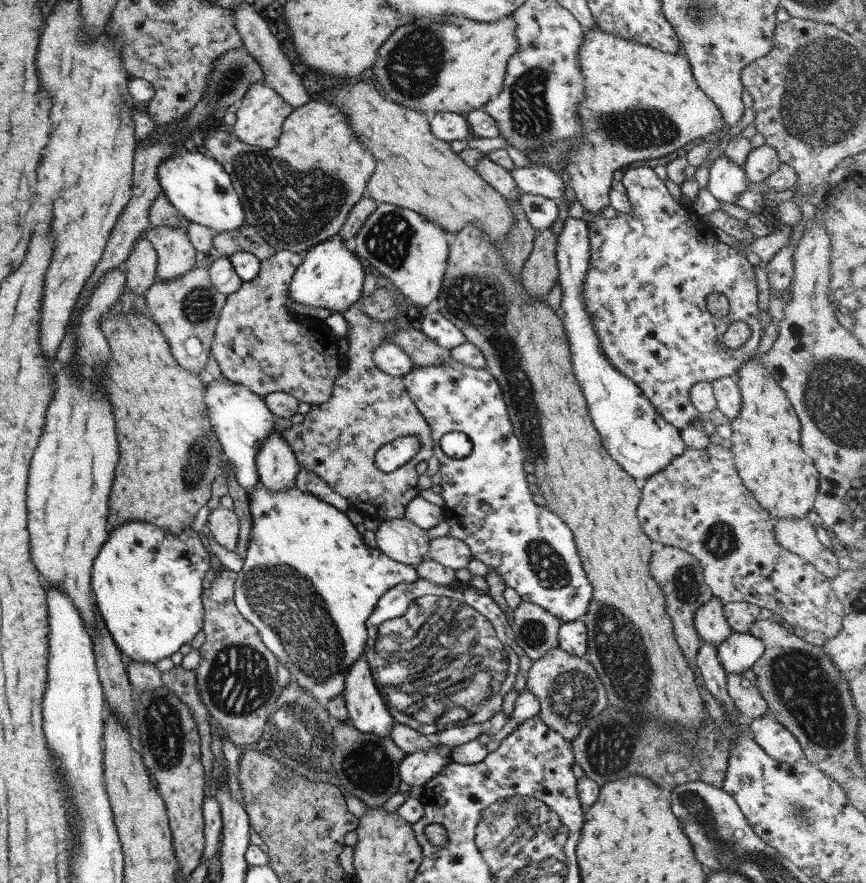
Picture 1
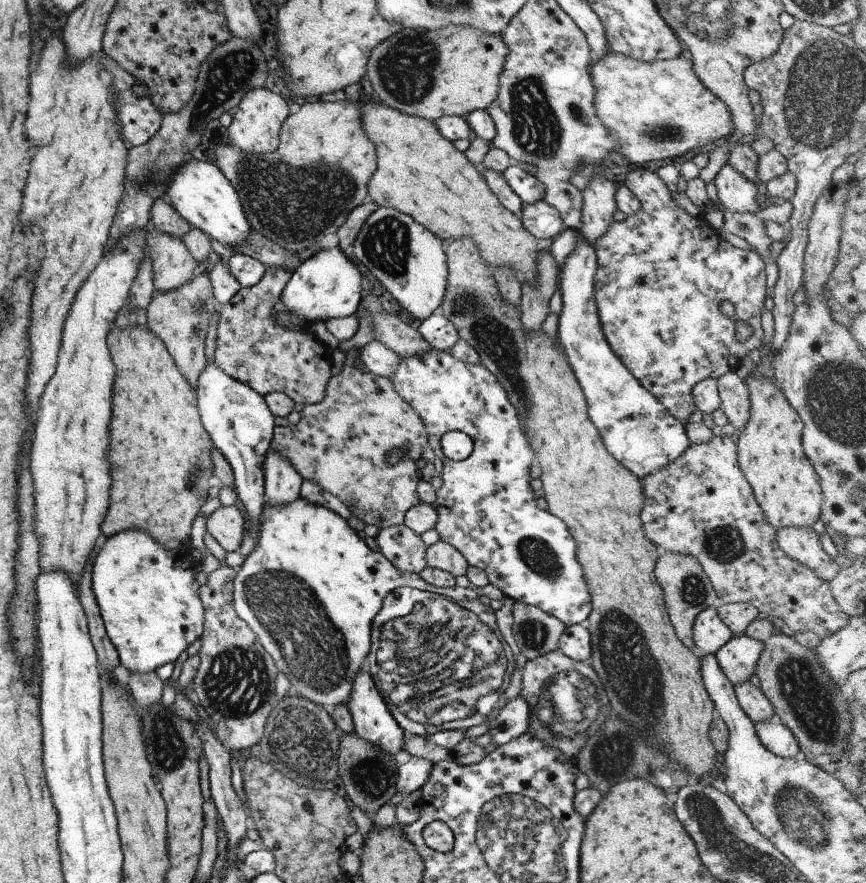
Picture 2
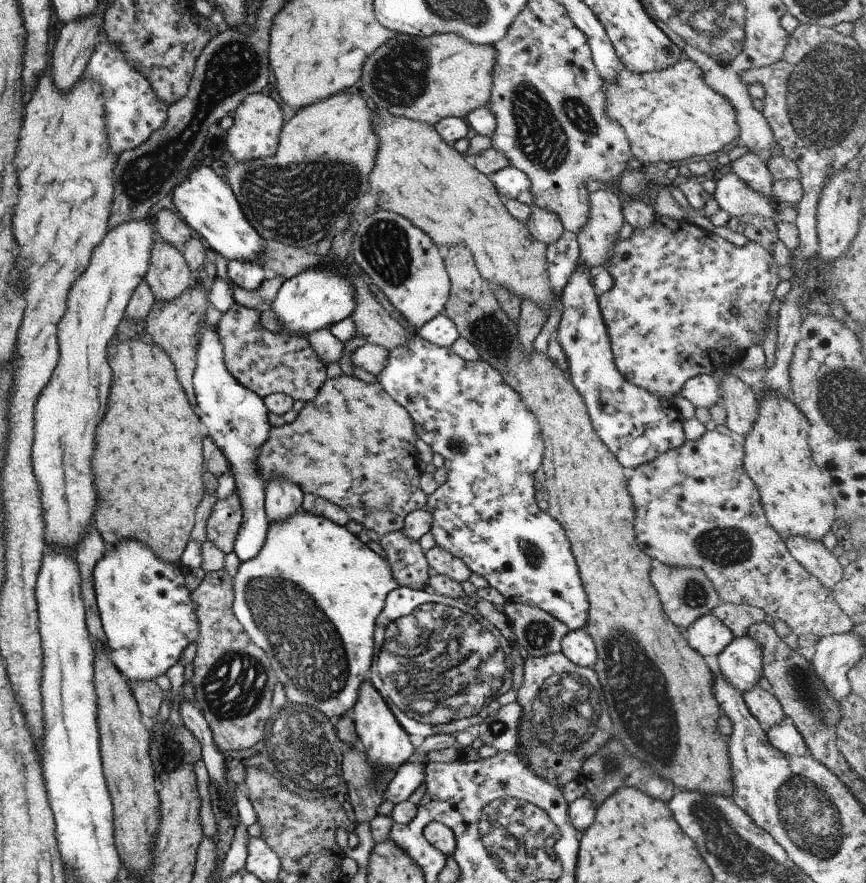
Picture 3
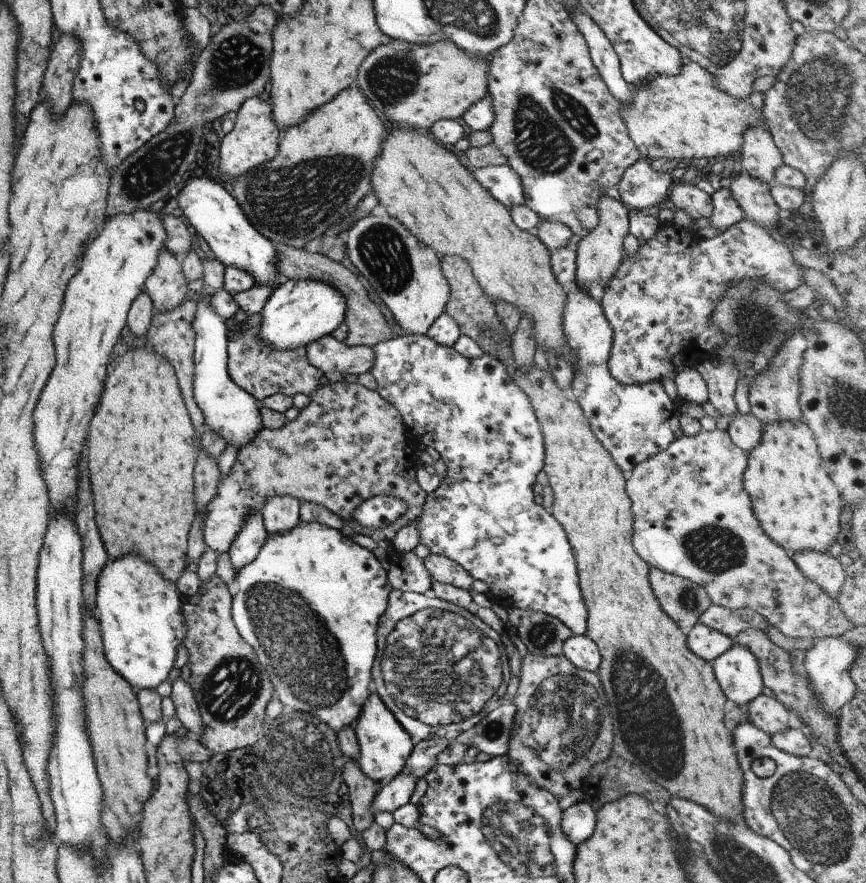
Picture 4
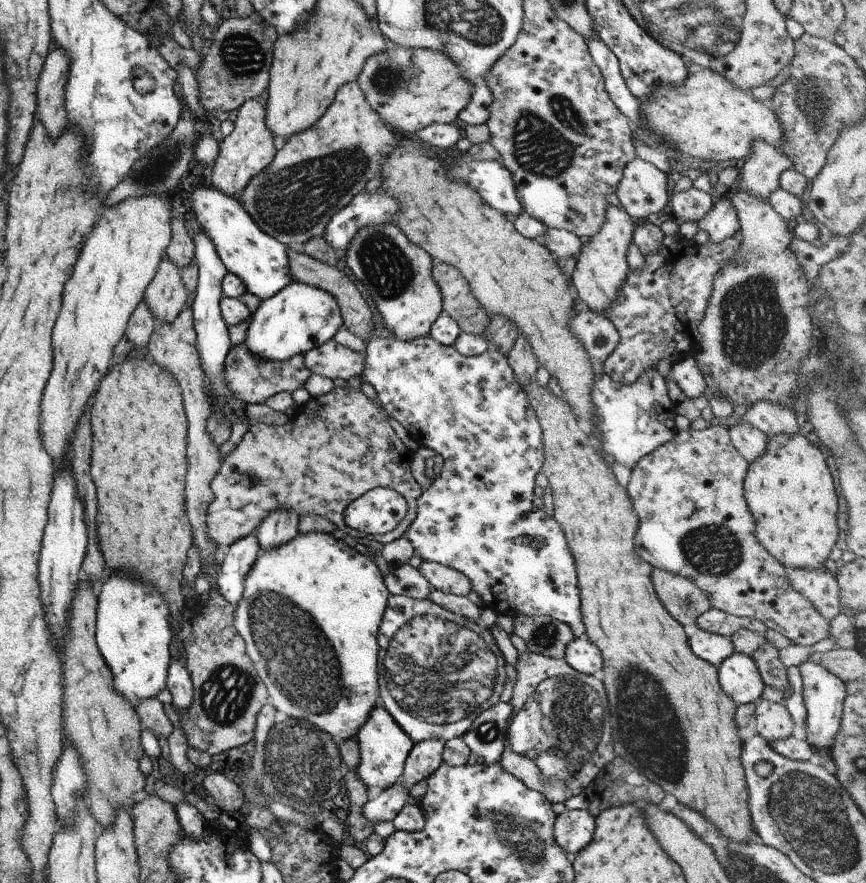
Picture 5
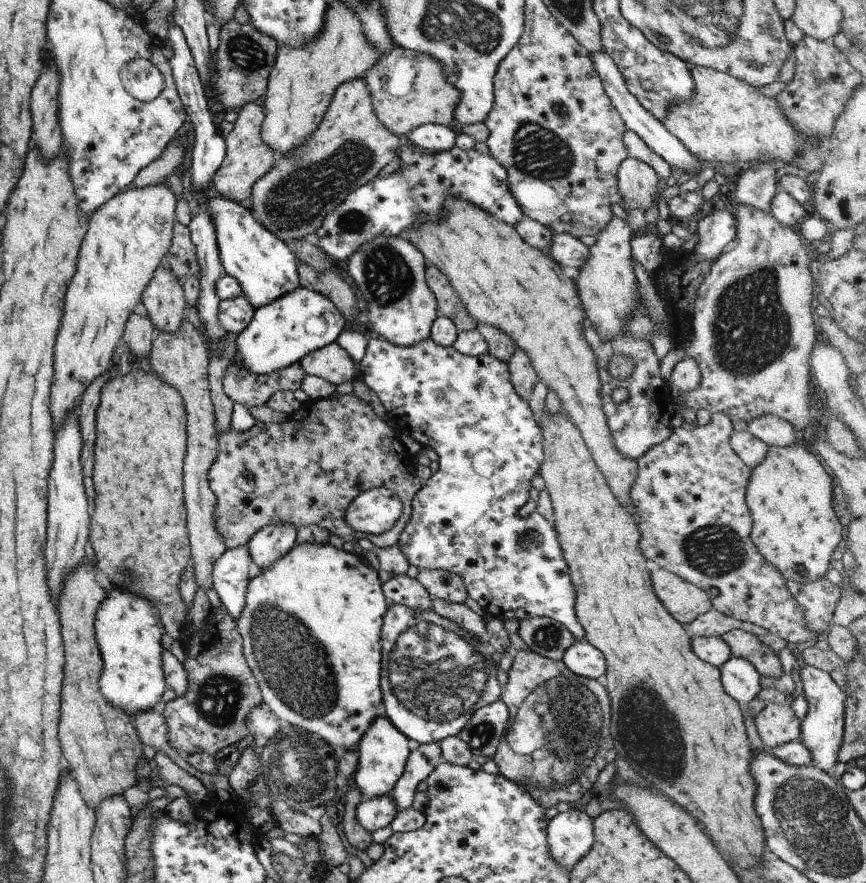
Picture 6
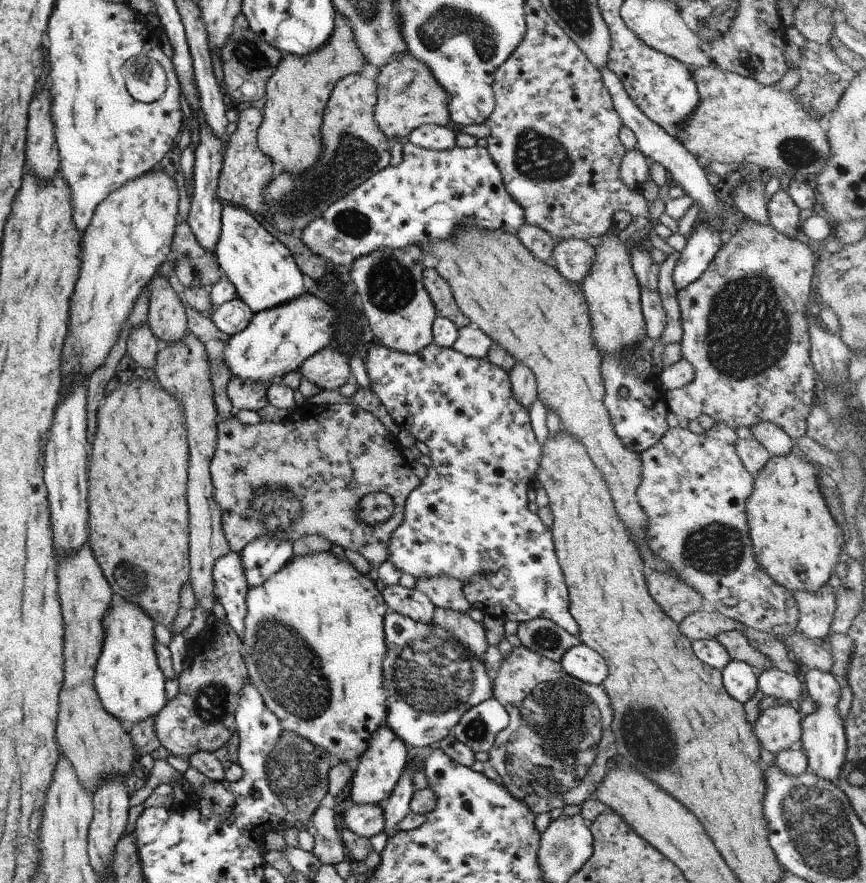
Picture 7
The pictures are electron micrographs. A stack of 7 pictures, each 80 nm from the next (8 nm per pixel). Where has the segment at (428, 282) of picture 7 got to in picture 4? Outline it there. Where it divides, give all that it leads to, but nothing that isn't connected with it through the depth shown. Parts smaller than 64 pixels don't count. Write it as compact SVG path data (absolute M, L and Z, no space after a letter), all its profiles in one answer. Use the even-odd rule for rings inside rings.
M445 254L439 257L439 268L443 272L443 278L447 282L449 288L449 299L445 304L444 313L449 316L452 320L455 320L457 327L459 328L459 333L464 336L469 336L477 342L477 346L483 350L484 354L489 354L493 358L499 358L499 362L505 366L505 372L511 376L511 380L515 382L515 385L527 396L529 400L532 412L539 424L542 440L544 444L544 462L542 470L547 475L547 482L551 490L553 491L553 503L551 504L551 515L555 518L555 521L561 526L564 531L566 540L571 548L571 553L573 554L573 559L576 563L576 572L578 576L578 586L581 588L581 598L587 612L587 636L595 642L595 646L599 646L599 654L601 654L601 664L597 668L599 672L599 680L603 684L603 692L605 692L605 698L607 698L607 708L610 711L610 720L612 726L612 752L615 752L619 758L635 764L641 772L647 772L647 776L657 782L659 786L663 786L669 794L673 796L681 796L681 798L687 798L687 800L695 800L699 802L701 806L707 806L707 810L711 810L711 816L725 816L729 822L739 822L742 818L743 806L742 806L742 780L741 770L739 770L739 764L735 762L735 750L731 746L731 734L725 730L723 722L721 722L721 716L723 716L723 704L725 704L725 696L719 684L715 681L715 676L713 670L711 669L711 664L701 658L695 656L689 651L686 644L686 636L682 634L681 630L673 624L673 620L668 618L661 612L655 596L651 588L649 588L649 582L647 582L648 573L651 568L635 554L633 546L631 546L632 538L632 524L633 524L633 514L631 513L631 502L627 497L624 490L624 479L622 478L622 471L617 467L617 464L611 460L611 456L605 451L605 448L599 444L595 439L595 436L591 433L590 427L588 426L585 416L583 416L583 410L579 407L579 404L574 401L567 390L560 390L555 386L553 378L549 376L549 371L539 370L535 365L528 370L527 373L521 374L513 360L511 360L511 350L510 343L511 338L507 335L503 324L501 324L500 319L495 314L494 304L485 294L483 290L479 288L479 284L475 282L473 274L471 274L471 268L467 266L467 262L463 262L463 258L455 256L455 254Z

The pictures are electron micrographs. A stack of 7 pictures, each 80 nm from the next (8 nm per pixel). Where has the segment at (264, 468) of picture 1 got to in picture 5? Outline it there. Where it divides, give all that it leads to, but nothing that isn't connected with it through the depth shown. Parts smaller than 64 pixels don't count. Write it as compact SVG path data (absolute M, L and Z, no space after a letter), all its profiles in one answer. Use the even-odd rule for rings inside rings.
M273 510L263 518L255 532L259 551L273 550L291 542L298 534L298 518L291 510Z

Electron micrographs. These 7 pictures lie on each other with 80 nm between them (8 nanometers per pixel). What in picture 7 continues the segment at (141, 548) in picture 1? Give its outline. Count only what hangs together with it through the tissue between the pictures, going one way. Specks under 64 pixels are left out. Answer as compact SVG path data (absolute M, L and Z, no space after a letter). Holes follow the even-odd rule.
M124 600L111 604L105 618L105 638L94 669L94 690L107 714L115 716L126 727L154 718L167 704L164 694L165 679L157 667L153 650L153 625L151 618Z

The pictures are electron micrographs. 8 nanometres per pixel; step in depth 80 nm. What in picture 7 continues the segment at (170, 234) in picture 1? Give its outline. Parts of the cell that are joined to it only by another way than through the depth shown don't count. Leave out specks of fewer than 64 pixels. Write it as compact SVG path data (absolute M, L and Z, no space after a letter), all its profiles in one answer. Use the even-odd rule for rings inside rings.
M157 276L146 285L149 294L146 325L160 343L175 344L186 334L186 315L168 280Z

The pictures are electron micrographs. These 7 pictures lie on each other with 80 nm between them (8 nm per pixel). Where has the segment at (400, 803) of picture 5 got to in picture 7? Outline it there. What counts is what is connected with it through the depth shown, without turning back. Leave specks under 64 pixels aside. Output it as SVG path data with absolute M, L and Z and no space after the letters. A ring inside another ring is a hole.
M350 804L342 814L343 824L347 830L359 838L371 838L383 830L383 810L375 804L361 806Z

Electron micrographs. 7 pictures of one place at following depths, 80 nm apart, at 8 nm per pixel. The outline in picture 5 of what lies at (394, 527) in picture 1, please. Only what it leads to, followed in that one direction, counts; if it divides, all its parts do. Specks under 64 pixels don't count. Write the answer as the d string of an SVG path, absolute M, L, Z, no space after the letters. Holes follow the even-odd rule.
M401 564L398 567L389 566L389 572L385 574L383 584L389 595L407 596L413 600L425 600L431 592L425 578L409 564Z

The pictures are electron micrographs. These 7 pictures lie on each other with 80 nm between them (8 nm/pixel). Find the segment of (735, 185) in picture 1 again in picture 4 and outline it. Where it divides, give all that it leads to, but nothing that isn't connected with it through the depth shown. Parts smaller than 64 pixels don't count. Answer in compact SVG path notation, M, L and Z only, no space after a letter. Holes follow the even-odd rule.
M719 188L711 194L712 212L709 216L709 226L719 232L725 232L737 221L741 220L743 212L728 188Z

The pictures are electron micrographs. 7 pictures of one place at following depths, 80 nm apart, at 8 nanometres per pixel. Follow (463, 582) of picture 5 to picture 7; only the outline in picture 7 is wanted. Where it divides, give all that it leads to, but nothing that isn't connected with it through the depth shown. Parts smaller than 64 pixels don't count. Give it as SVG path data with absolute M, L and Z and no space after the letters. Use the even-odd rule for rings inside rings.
M447 576L419 578L414 588L427 597L434 608L455 610L461 614L467 614L469 610L470 606L463 598L462 586L455 578L447 578Z

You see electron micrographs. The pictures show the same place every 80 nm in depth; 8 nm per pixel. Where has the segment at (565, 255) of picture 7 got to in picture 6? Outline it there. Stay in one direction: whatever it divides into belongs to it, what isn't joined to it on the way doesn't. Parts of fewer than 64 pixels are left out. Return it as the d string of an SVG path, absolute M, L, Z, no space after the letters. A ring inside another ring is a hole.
M552 234L549 244L549 257L559 266L581 270L585 258L589 254L588 247L571 234Z

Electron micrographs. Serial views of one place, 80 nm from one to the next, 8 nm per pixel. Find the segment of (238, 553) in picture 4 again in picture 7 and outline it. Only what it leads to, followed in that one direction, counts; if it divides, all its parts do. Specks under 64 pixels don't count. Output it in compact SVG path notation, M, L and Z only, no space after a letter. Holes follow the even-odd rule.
M228 551L212 568L213 593L225 611L227 624L243 644L243 620L246 614L247 584L243 578L243 568L239 554Z

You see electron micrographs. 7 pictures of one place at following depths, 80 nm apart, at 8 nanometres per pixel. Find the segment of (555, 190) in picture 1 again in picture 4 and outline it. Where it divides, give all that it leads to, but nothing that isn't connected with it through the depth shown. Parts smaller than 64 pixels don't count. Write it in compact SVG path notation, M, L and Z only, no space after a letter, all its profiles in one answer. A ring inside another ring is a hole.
M507 165L481 166L481 168L470 168L469 172L501 206L506 209L511 206L523 205L523 194L519 176Z

